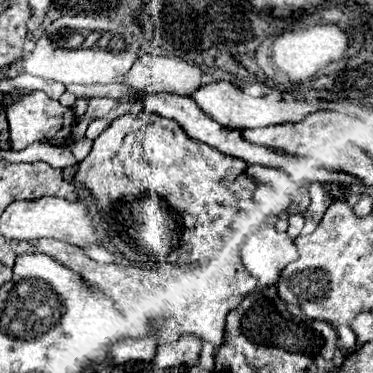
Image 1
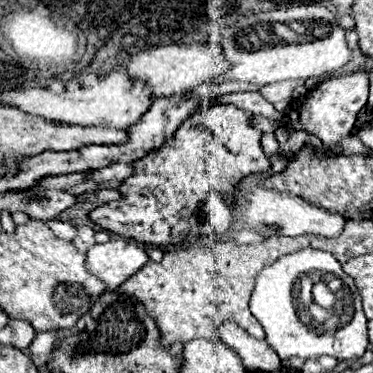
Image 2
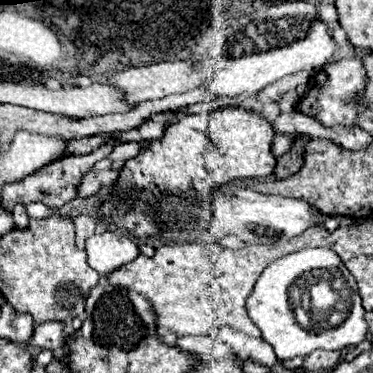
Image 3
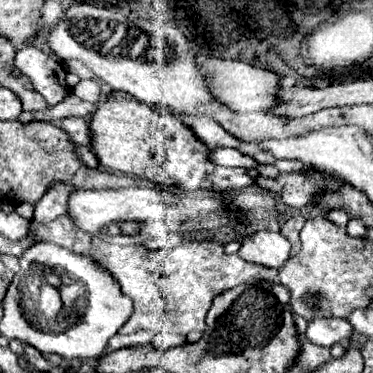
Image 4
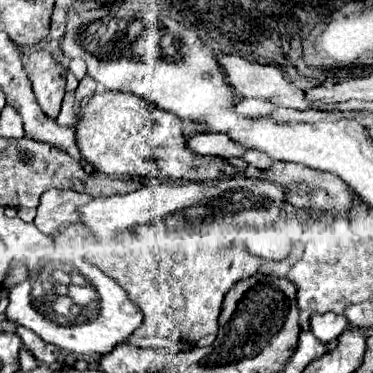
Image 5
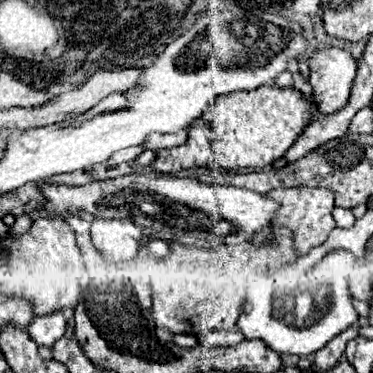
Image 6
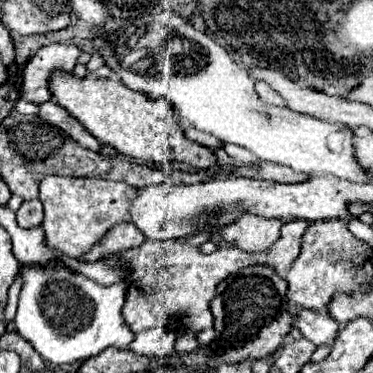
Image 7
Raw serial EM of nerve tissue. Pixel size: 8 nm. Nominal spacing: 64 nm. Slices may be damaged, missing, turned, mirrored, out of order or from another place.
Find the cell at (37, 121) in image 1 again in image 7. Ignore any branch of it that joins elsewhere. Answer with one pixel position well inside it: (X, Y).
(56, 57)

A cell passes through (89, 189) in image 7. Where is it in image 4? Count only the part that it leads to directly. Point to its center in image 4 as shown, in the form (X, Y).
(55, 204)

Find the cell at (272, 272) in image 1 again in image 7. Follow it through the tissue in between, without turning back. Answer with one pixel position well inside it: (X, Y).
(250, 232)

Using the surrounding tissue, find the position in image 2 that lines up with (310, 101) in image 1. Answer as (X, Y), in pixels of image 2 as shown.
(44, 97)

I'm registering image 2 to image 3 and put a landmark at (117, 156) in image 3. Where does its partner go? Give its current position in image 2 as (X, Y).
(118, 172)

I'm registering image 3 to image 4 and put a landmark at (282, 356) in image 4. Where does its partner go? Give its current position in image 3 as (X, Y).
(91, 356)

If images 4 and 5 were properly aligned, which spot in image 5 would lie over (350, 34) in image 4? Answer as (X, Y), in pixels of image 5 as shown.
(344, 37)

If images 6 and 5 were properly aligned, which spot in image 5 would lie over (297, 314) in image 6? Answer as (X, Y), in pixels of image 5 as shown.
(74, 311)

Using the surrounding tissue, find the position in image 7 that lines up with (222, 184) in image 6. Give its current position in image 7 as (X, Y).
(160, 182)

